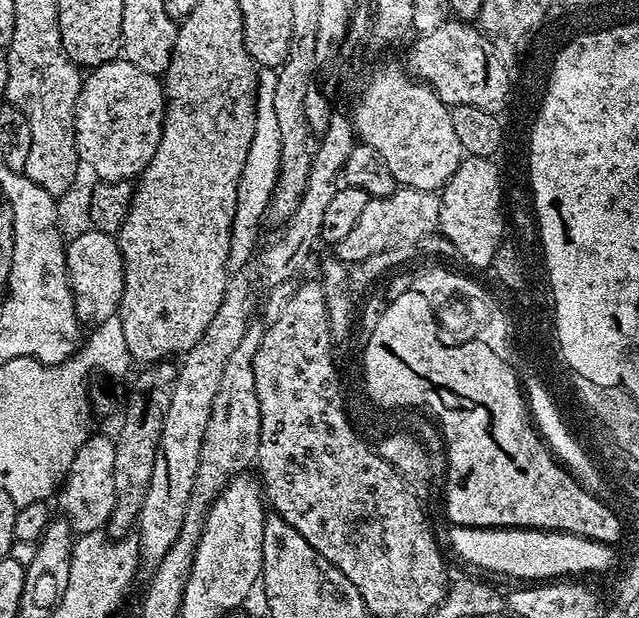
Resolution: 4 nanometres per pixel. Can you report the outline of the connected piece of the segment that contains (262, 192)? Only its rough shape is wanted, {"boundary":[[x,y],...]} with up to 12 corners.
{"boundary":[[259,69],[253,143],[237,187],[227,268],[260,244],[281,163],[278,75]]}

